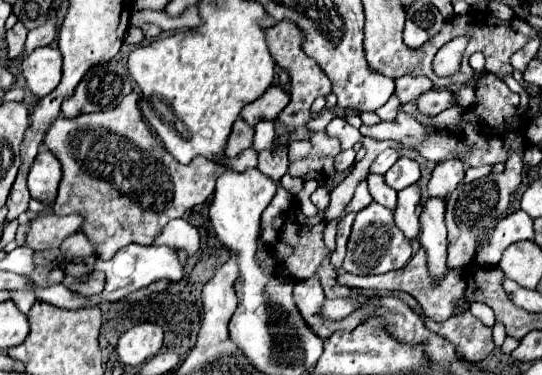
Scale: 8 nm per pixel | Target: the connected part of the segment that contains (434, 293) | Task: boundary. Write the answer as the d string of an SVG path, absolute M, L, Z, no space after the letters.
M423 248L411 258L411 262L399 270L393 270L393 272L387 272L387 274L381 274L381 276L355 276L355 274L341 274L339 276L339 282L349 286L349 288L363 288L363 290L375 290L375 292L393 292L393 290L399 290L399 292L407 292L411 294L423 308L423 314L429 318L429 320L445 320L453 314L455 310L455 300L459 300L459 296L463 294L463 272L465 269L451 270L447 274L447 278L439 284L435 284L427 272L427 260L425 260L425 252Z

